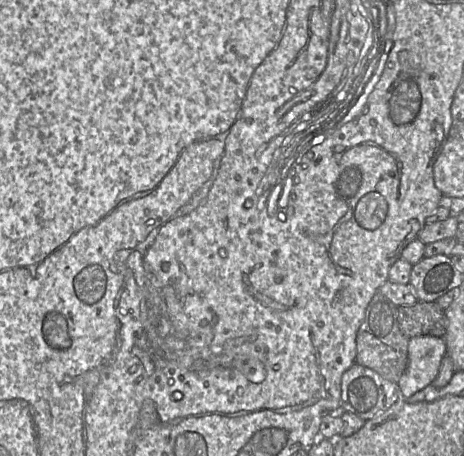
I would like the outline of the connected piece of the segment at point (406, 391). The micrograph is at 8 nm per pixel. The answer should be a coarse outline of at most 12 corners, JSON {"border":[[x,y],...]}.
{"border":[[442,337],[408,342],[402,398],[430,385],[446,354]]}

